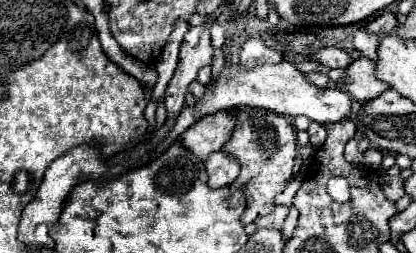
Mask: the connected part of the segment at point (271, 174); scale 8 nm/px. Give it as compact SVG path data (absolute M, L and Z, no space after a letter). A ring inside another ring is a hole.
M242 108L236 112L238 124L224 144L224 152L230 152L240 162L240 174L234 180L234 188L244 188L248 194L248 204L242 214L242 222L250 224L258 216L270 214L276 208L276 196L286 188L294 176L294 158L296 158L296 132L288 118L262 110L262 108Z

